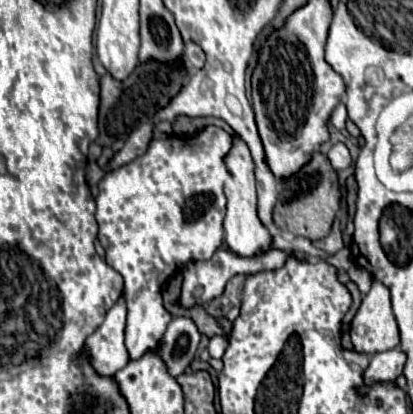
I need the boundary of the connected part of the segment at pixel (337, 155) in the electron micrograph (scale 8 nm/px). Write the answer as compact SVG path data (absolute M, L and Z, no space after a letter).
M338 142L338 144L334 144L334 146L330 148L328 158L330 158L330 162L332 162L334 168L348 168L350 162L352 162L352 160L350 160L350 152L348 152L348 148L346 148L342 142Z

